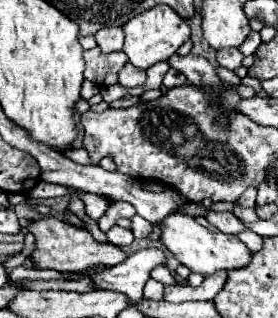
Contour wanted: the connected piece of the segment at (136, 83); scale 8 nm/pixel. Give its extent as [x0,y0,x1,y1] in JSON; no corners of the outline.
[118,63,146,87]

